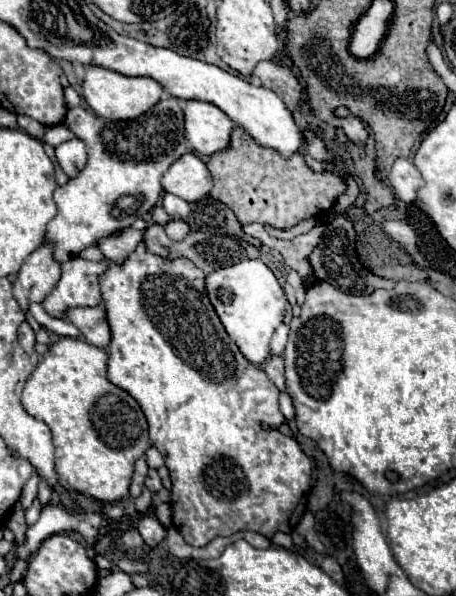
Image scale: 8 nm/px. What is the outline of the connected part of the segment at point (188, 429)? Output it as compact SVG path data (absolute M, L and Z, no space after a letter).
M140 242L138 248L124 262L120 262L120 264L110 262L108 270L98 278L102 300L104 300L104 310L106 310L106 320L110 324L110 332L112 332L112 340L108 344L108 354L110 354L108 356L108 380L112 384L120 386L122 390L126 390L140 404L140 408L148 420L148 426L150 426L152 444L166 458L166 468L170 470L170 478L172 478L170 506L174 510L174 516L172 516L174 526L180 530L180 534L184 536L184 540L190 546L206 546L216 536L232 536L240 530L260 532L268 538L272 538L278 530L290 532L292 524L298 524L298 520L306 512L306 502L308 502L306 498L308 498L310 480L312 480L312 460L302 452L296 438L280 432L280 426L284 424L286 418L282 416L282 412L278 408L278 394L280 394L278 388L268 380L264 370L256 368L242 356L236 342L226 334L214 306L210 304L210 298L206 292L206 282L204 282L206 274L200 268L196 268L194 262L188 258L168 260L168 258L160 258L158 254L148 254L148 248L144 246L144 242Z

